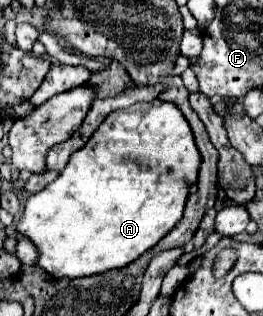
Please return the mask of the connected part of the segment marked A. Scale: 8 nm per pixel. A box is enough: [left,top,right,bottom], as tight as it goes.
[17,102,201,278]

